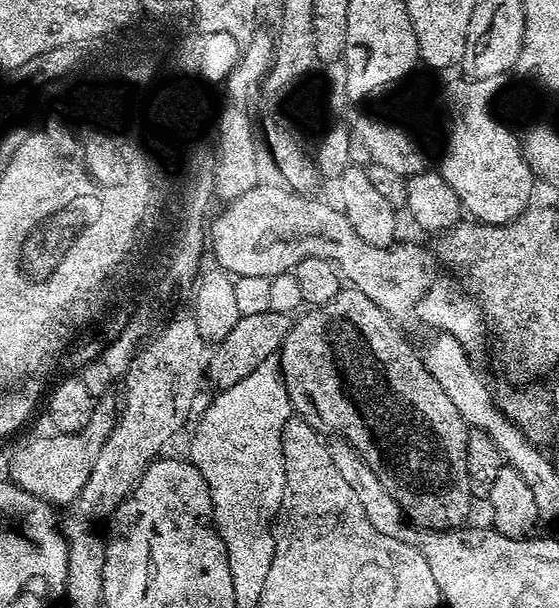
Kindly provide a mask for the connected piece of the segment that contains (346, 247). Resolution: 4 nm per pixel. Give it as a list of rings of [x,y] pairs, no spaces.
[[[259,183],[253,189],[248,189],[246,193],[240,193],[239,196],[232,198],[232,201],[236,203],[237,209],[233,209],[233,217],[229,217],[229,221],[225,221],[225,225],[221,225],[221,237],[217,237],[217,242],[211,245],[211,253],[221,253],[221,260],[225,261],[225,272],[232,275],[234,278],[250,277],[251,275],[259,275],[260,277],[267,277],[270,279],[277,279],[280,273],[296,270],[297,264],[303,259],[308,257],[318,257],[319,259],[327,259],[332,261],[336,268],[341,270],[341,276],[352,288],[363,291],[363,295],[367,295],[367,299],[371,299],[371,303],[375,303],[380,307],[384,313],[388,313],[394,321],[398,323],[404,323],[406,321],[409,325],[426,325],[429,331],[436,331],[439,333],[450,333],[459,339],[459,343],[466,347],[472,347],[477,340],[481,337],[481,325],[483,326],[483,314],[480,305],[473,300],[472,296],[464,288],[456,289],[443,274],[437,270],[437,261],[424,249],[421,245],[401,245],[401,243],[394,243],[388,248],[371,246],[370,243],[365,243],[363,239],[359,237],[358,232],[348,221],[348,217],[345,212],[342,212],[340,208],[335,207],[332,209],[329,205],[320,205],[317,201],[308,201],[308,196],[298,195],[292,188],[286,187],[284,184],[278,183],[278,185],[265,185],[265,183]]]

